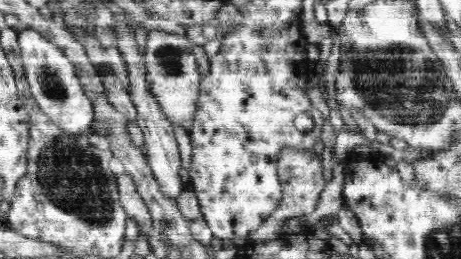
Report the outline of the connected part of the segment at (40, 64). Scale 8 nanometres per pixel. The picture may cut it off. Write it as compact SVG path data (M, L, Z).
M32 27L17 31L17 39L25 77L36 105L59 129L76 135L89 133L93 127L93 105L86 97L74 63L56 43L50 42Z

